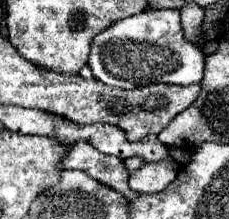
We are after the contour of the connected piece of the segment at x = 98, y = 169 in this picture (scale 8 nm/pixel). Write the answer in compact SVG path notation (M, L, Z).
M89 143L73 145L67 157L61 159L59 169L81 169L87 175L91 175L95 181L123 193L125 197L135 195L127 185L129 171L125 171L123 159L97 153L97 149L93 149Z

